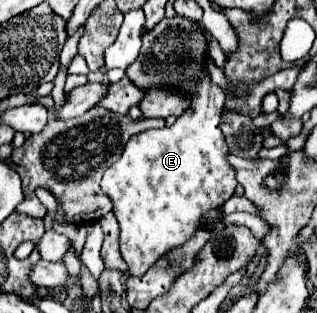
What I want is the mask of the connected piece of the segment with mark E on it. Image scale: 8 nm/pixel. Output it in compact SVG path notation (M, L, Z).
M185 17L163 19L149 33L143 35L143 47L137 61L127 69L127 77L141 89L157 87L157 85L175 85L183 87L191 95L189 109L171 125L163 129L151 129L133 135L119 157L105 173L101 181L101 189L113 201L113 215L119 223L119 251L125 263L129 265L129 275L141 277L145 271L155 265L157 259L165 257L165 253L181 247L199 227L201 217L209 211L219 209L237 187L237 179L233 167L227 161L229 147L225 145L225 137L219 129L221 113L225 103L225 93L209 83L209 75L203 71L207 55L207 41L197 23L191 23Z

